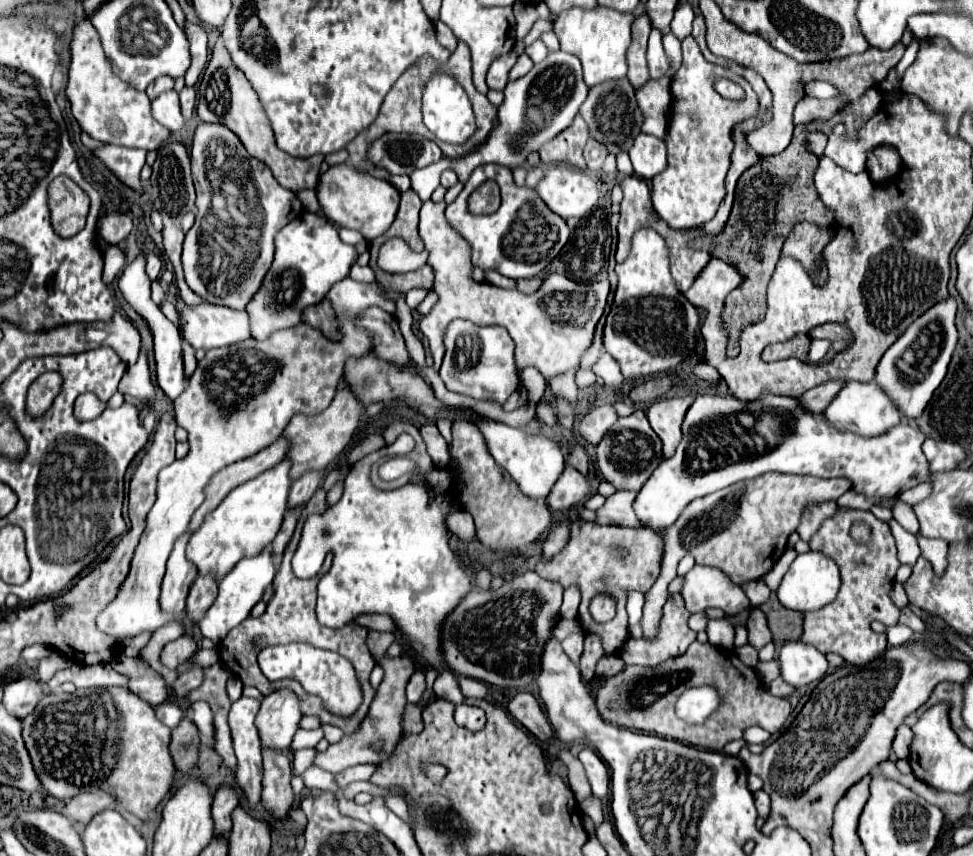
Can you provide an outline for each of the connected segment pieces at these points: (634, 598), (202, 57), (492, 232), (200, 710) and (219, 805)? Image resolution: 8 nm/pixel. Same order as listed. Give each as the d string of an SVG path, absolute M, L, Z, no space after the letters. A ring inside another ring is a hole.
M630 589L630 591L626 591L626 599L628 599L626 609L628 609L628 615L630 615L630 625L634 625L634 623L638 623L638 621L640 621L640 617L642 617L644 593Z
M186 23L186 37L190 41L192 65L186 73L186 85L196 85L208 62L208 37L206 31L194 23Z
M482 165L474 169L460 195L446 207L446 217L472 245L474 265L480 269L494 269L510 279L540 275L570 237L566 221L548 211L548 207L536 199L536 193L530 187L516 187L512 181L512 171L502 165ZM486 179L494 179L498 183L502 205L492 215L470 215L466 209L468 195Z
M196 701L190 707L190 721L198 727L200 735L204 735L206 739L210 739L212 743L212 735L214 735L214 725L212 725L212 711L208 707L206 701Z
M224 783L216 791L214 805L212 805L212 819L214 819L214 831L216 833L224 833L224 835L230 833L230 829L232 829L230 813L238 803L240 803L240 795L238 795L236 787L230 787Z

